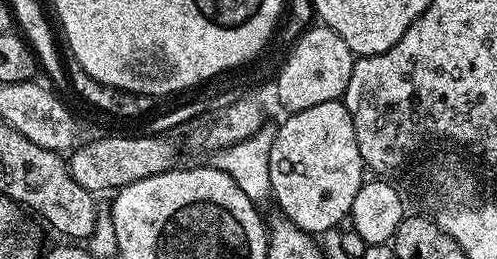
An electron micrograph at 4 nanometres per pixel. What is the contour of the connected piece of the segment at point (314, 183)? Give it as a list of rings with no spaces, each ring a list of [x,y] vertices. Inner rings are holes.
[[[333,100],[332,102],[320,102],[320,106],[312,106],[309,110],[300,110],[299,112],[291,112],[285,117],[286,121],[278,124],[278,133],[276,134],[276,142],[272,142],[272,158],[270,159],[270,194],[273,203],[278,203],[282,210],[281,215],[285,219],[291,220],[297,228],[311,234],[319,234],[318,232],[326,232],[329,228],[337,226],[341,220],[345,221],[350,214],[350,207],[356,198],[356,194],[364,183],[364,165],[360,158],[360,146],[356,146],[356,130],[352,122],[352,114],[348,114],[345,103],[342,100]]]

